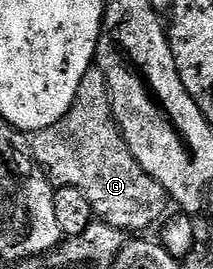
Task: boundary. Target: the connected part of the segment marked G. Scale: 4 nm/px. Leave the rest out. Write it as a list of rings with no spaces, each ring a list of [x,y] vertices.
[[[96,65],[83,75],[71,111],[30,140],[33,160],[53,188],[75,186],[87,198],[94,216],[124,233],[156,226],[167,213],[169,200],[159,182],[135,162],[113,117],[106,76]]]

